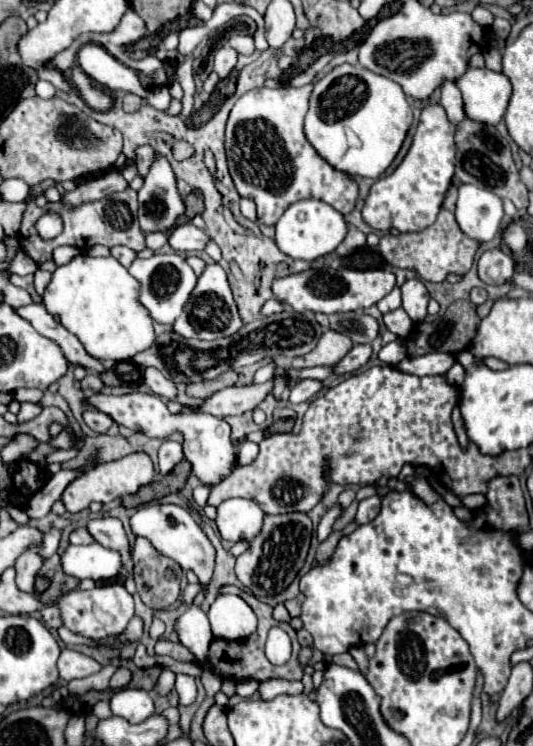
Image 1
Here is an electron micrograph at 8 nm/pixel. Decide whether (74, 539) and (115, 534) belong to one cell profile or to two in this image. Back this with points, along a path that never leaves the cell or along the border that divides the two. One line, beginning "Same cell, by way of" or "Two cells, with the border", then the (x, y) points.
Two cells, with the border (84, 524), (87, 528), (87, 531), (89, 532), (89, 535), (93, 537), (94, 542)

